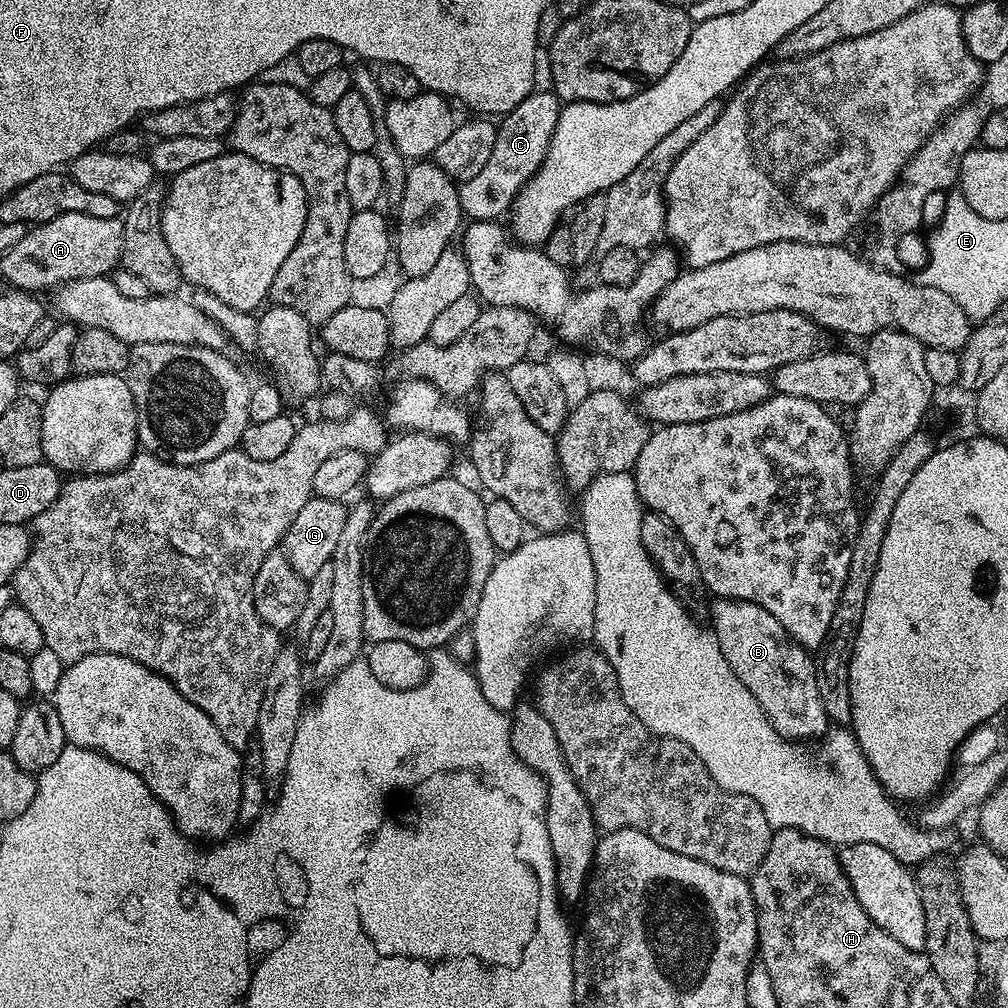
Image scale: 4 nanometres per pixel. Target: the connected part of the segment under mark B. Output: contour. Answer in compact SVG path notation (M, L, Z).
M724 597L711 601L708 618L727 665L762 706L776 732L794 742L823 737L830 721L818 691L815 659L793 642L778 618L756 603Z

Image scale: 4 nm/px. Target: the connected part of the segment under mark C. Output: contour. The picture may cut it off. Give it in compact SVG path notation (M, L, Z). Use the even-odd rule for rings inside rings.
M534 90L514 110L503 113L496 129L494 150L486 166L474 178L459 185L460 205L465 217L473 220L495 220L511 209L516 196L530 182L530 178L542 166L550 138L554 138L554 126L558 126L562 101L551 90Z

